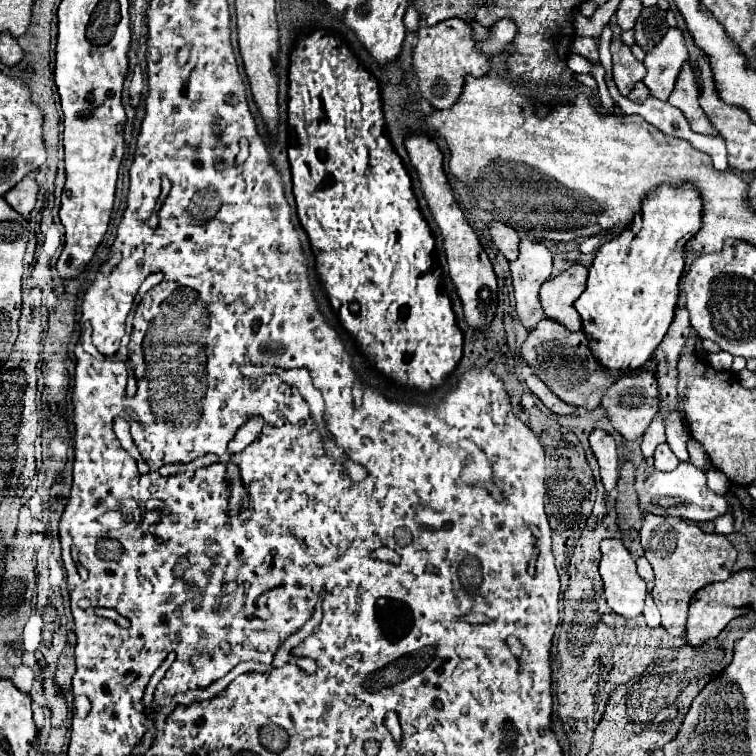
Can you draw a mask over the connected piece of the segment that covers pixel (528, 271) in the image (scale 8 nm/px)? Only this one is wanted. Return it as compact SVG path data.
M521 238L519 258L511 262L511 278L515 288L517 314L529 332L541 318L545 318L539 302L539 288L549 280L551 268L551 252L537 240Z

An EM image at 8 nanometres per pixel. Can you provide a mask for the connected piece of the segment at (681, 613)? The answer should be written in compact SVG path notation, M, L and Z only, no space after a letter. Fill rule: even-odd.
M647 514L643 518L641 544L645 548L645 558L655 570L655 588L651 596L661 612L661 626L675 638L685 636L687 608L693 594L707 584L727 580L731 576L737 552L721 534L705 534L693 522L655 514Z

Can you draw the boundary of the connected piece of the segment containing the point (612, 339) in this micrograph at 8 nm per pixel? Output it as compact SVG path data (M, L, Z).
M661 184L651 192L651 196L645 196L631 224L623 228L617 238L605 242L597 250L589 268L587 288L575 302L575 308L581 314L589 346L605 368L627 372L643 366L667 334L677 306L679 278L685 266L685 248L693 234L701 228L701 212L701 192L697 192L693 184Z

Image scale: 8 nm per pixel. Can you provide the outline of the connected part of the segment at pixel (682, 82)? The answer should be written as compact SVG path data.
M687 60L683 64L683 70L681 70L681 74L677 78L677 84L675 84L675 90L669 96L669 104L679 108L685 114L693 132L717 134L711 128L707 116L703 114L703 110L699 106L699 84L697 84L697 76L695 76L691 60Z

